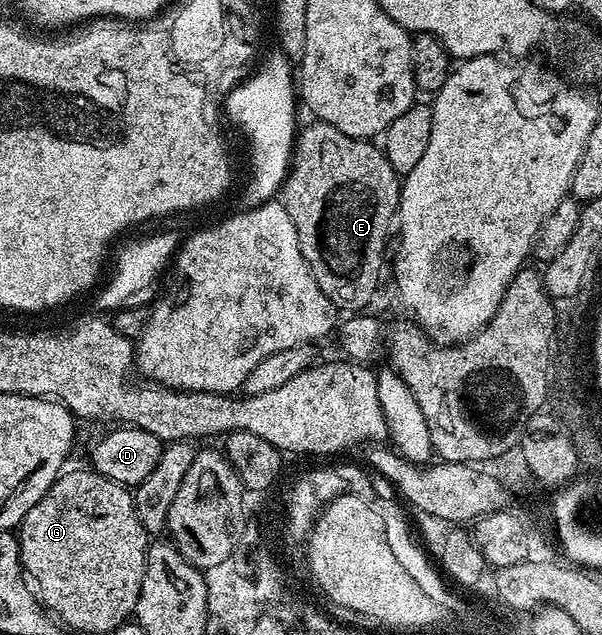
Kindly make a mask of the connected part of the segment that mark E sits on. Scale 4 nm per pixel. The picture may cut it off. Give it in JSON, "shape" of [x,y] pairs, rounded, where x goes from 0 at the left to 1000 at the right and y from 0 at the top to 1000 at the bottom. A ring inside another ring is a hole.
{"shape":[[[518,191],[513,200],[500,198],[490,217],[490,231],[485,236],[483,263],[472,282],[472,290],[462,302],[463,318],[470,320],[475,335],[482,335],[482,348],[488,348],[488,361],[495,367],[495,386],[502,392],[502,405],[512,413],[518,435],[528,443],[535,461],[553,480],[571,493],[598,493],[605,482],[625,465],[631,452],[631,425],[638,420],[638,394],[645,389],[645,362],[653,362],[654,346],[664,329],[664,291],[668,282],[648,260],[643,244],[623,224],[590,219],[561,203],[555,197],[542,197],[530,191]]]}

